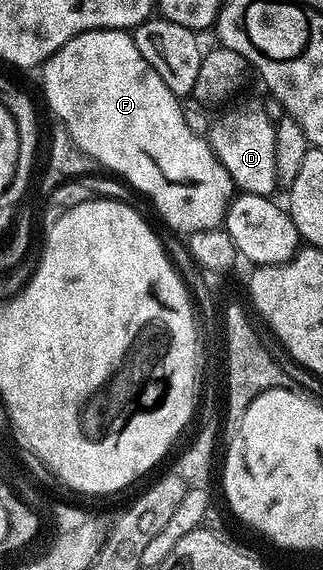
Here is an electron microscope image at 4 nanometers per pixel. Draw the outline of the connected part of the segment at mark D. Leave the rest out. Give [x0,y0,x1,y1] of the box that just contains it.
[208,110,279,196]

